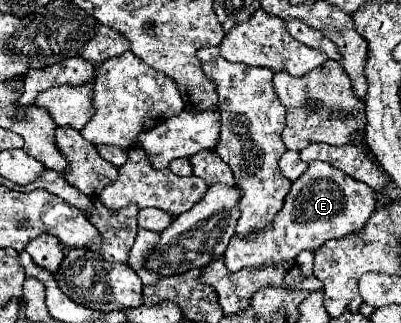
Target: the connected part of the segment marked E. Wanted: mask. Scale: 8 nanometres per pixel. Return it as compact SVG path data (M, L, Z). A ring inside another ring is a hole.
M312 162L308 164L308 170L292 184L284 198L282 210L276 214L268 228L252 232L244 238L232 236L222 256L224 264L230 272L238 272L242 268L280 266L294 262L296 256L304 250L314 252L332 238L342 238L360 230L374 210L376 200L370 186L346 176L326 162Z

